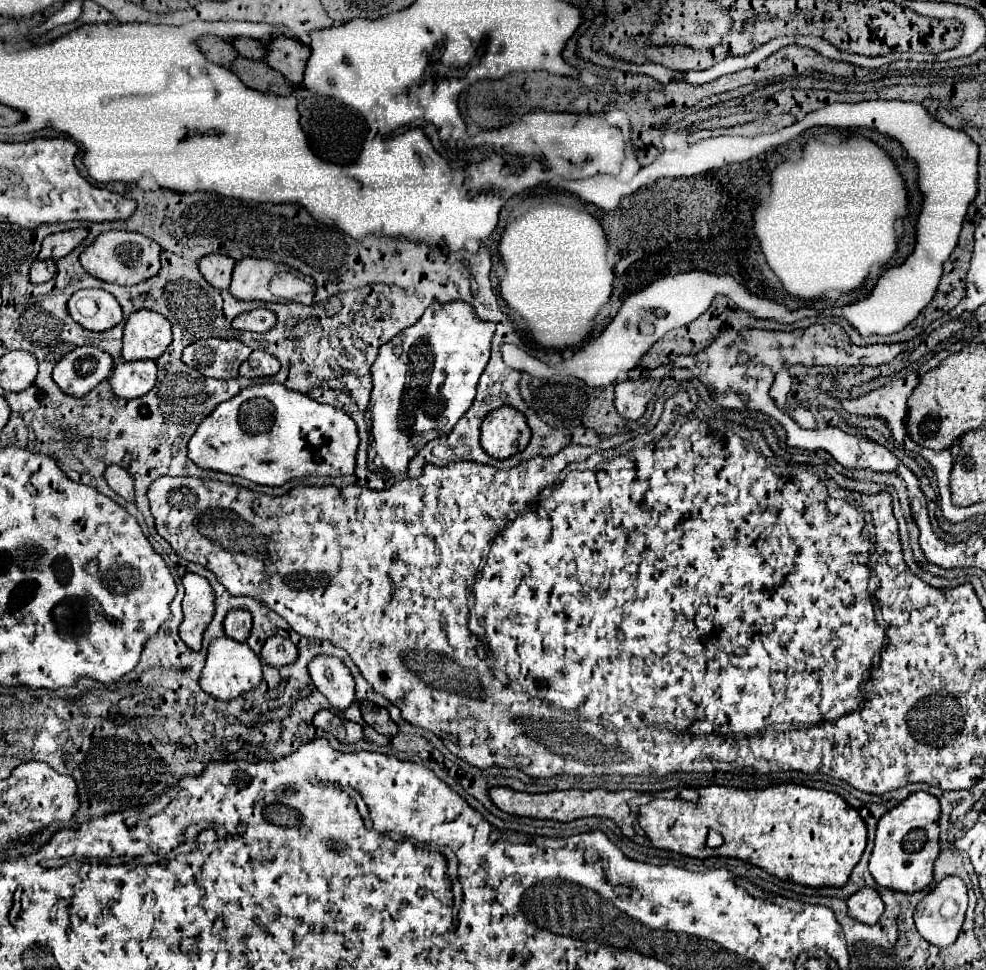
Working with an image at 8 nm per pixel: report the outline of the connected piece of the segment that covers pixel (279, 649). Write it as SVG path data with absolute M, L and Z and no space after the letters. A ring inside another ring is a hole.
M269 637L263 645L261 659L271 667L285 667L295 663L299 657L297 647L285 637Z

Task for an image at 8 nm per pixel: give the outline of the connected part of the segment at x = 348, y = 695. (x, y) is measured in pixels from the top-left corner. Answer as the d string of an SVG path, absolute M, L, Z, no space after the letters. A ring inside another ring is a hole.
M315 657L309 663L309 675L313 685L327 697L333 709L345 711L355 701L353 675L337 657Z

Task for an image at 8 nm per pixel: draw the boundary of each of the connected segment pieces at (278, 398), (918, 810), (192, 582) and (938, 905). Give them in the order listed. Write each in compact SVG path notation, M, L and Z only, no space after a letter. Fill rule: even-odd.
M257 383L257 385L251 385L247 389L243 389L239 395L235 395L233 399L229 401L223 401L213 413L209 413L201 425L197 427L195 435L191 437L189 441L189 459L193 463L197 463L199 467L203 469L213 469L213 471L223 471L223 473L231 473L231 475L237 475L237 477L243 477L247 481L253 481L253 483L259 483L259 485L271 485L271 487L279 487L291 479L299 479L299 477L343 477L343 475L353 475L355 471L355 455L357 455L357 447L359 447L359 437L357 437L357 429L355 429L355 423L353 419L343 413L341 409L335 409L331 405L323 405L323 403L317 403L315 399L307 397L305 393L297 393L297 391L291 391L287 389L285 385L279 385L279 383Z
M917 791L879 819L869 871L881 887L903 893L917 893L931 885L933 863L939 855L939 811L937 797L925 791Z
M187 573L181 579L181 583L185 587L185 597L183 597L185 619L179 627L179 637L189 649L199 651L201 637L215 613L215 593L209 581L195 573Z
M945 877L941 883L937 883L925 899L919 901L915 909L915 925L917 931L937 947L949 947L955 943L963 919L965 919L965 909L967 909L967 887L959 877Z

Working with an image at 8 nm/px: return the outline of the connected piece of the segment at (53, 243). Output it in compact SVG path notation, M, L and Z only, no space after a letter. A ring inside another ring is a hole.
M71 229L63 233L53 233L43 239L39 257L41 259L61 259L67 253L71 253L75 247L79 247L85 237L87 237L87 229Z

